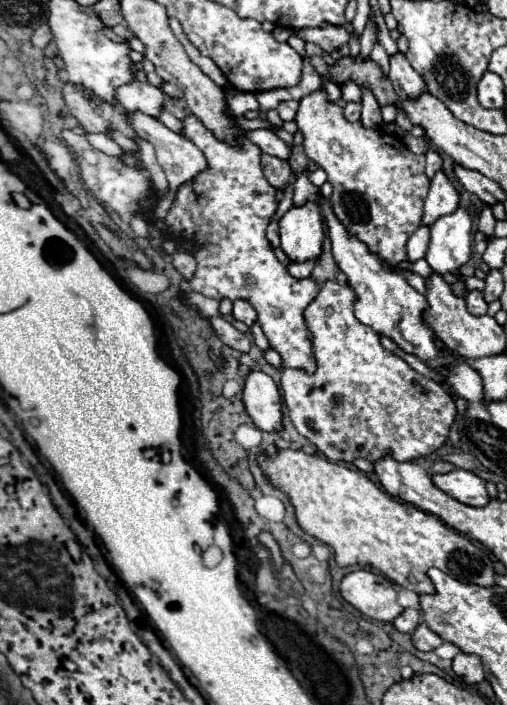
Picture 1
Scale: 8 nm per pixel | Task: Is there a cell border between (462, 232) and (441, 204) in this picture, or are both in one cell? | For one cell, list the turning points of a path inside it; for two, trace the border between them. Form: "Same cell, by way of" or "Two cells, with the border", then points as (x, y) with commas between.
Two cells, with the border (429, 227), (438, 218), (452, 214), (452, 212), (459, 208)

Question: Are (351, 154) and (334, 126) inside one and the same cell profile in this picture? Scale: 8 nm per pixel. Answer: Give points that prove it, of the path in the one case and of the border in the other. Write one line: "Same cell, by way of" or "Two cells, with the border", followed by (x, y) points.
Same cell, by way of (351, 139)

